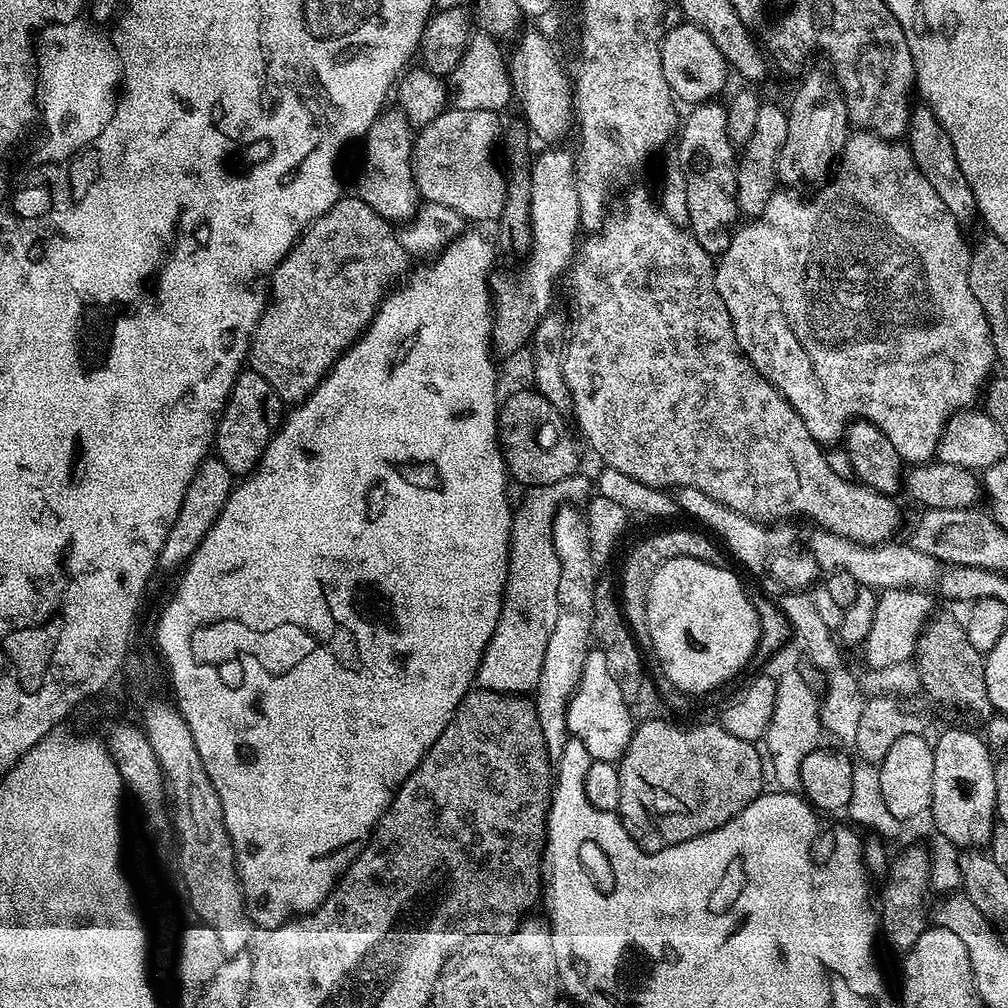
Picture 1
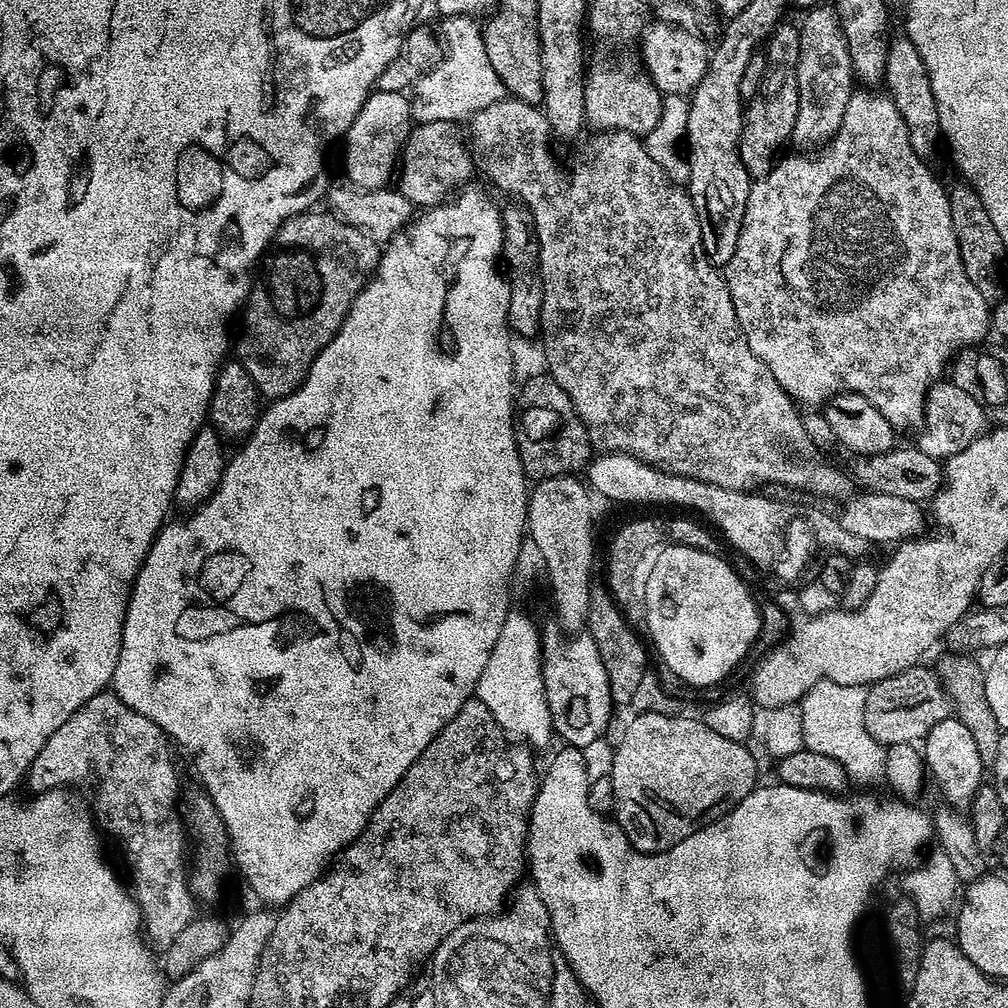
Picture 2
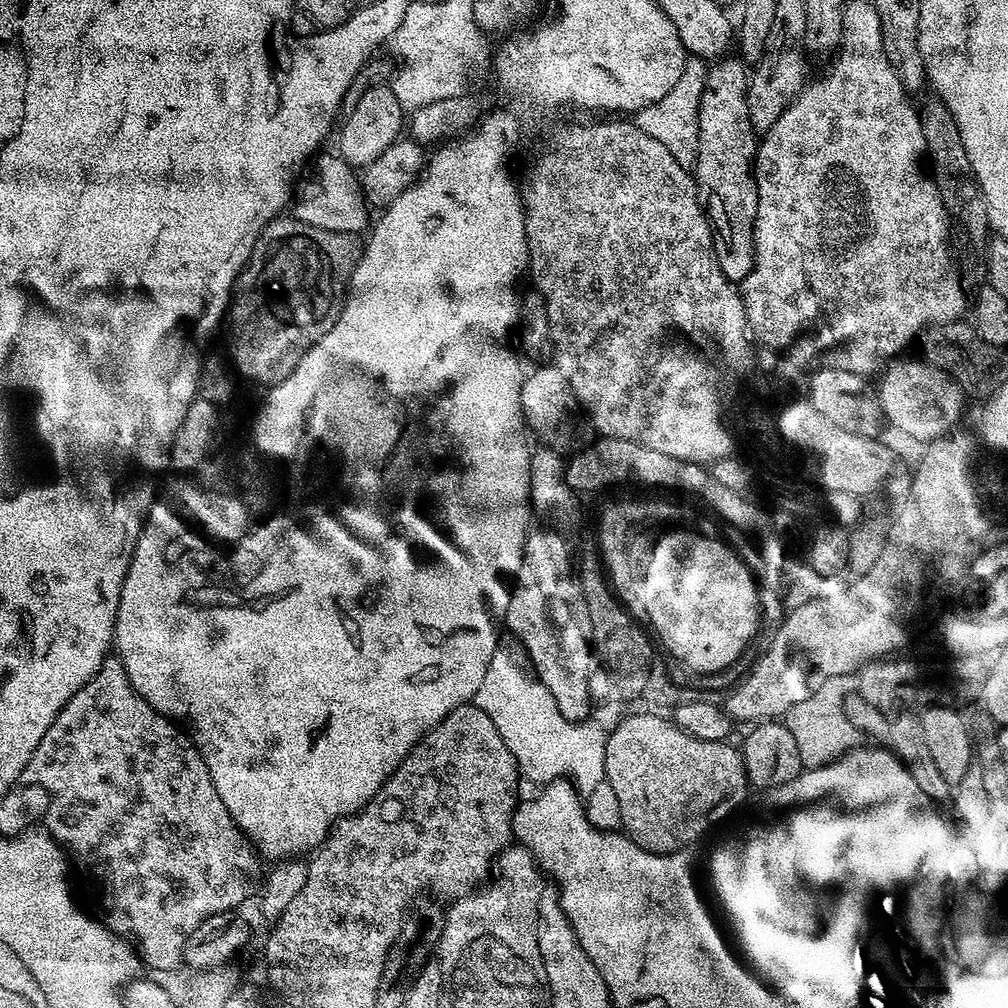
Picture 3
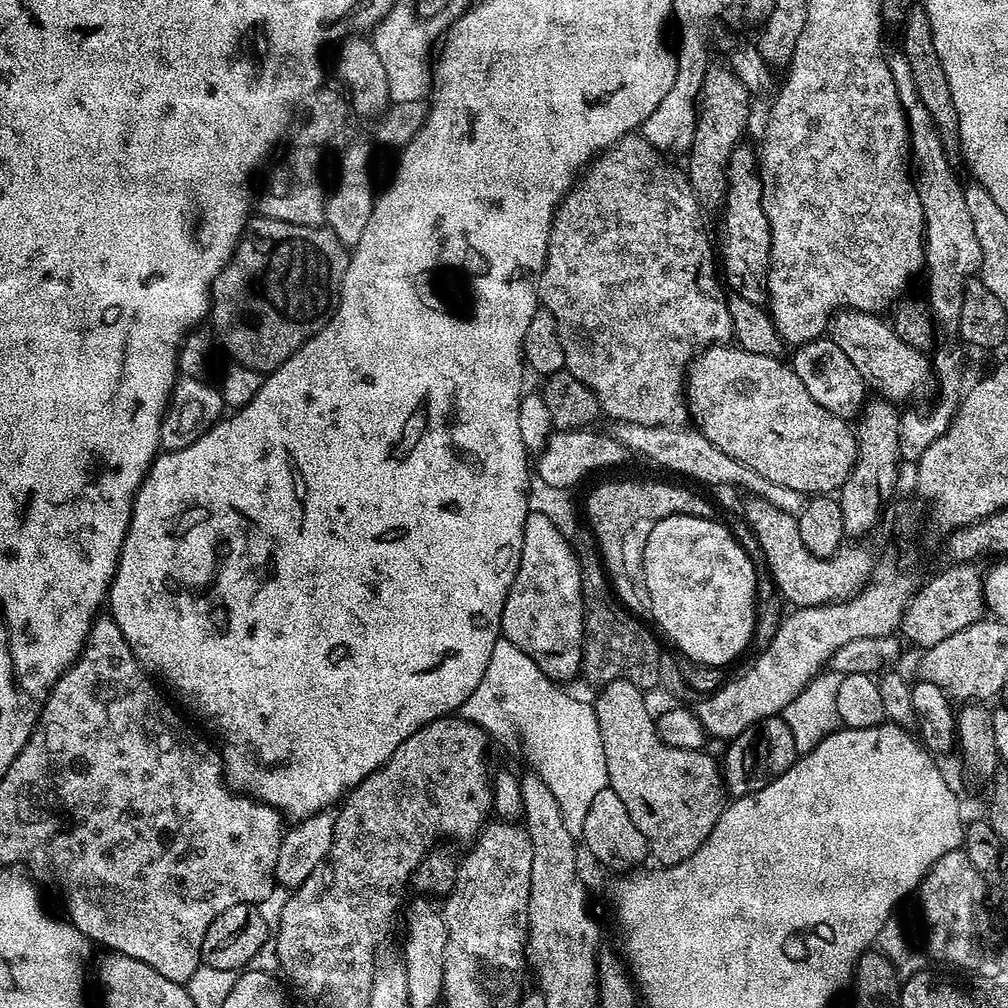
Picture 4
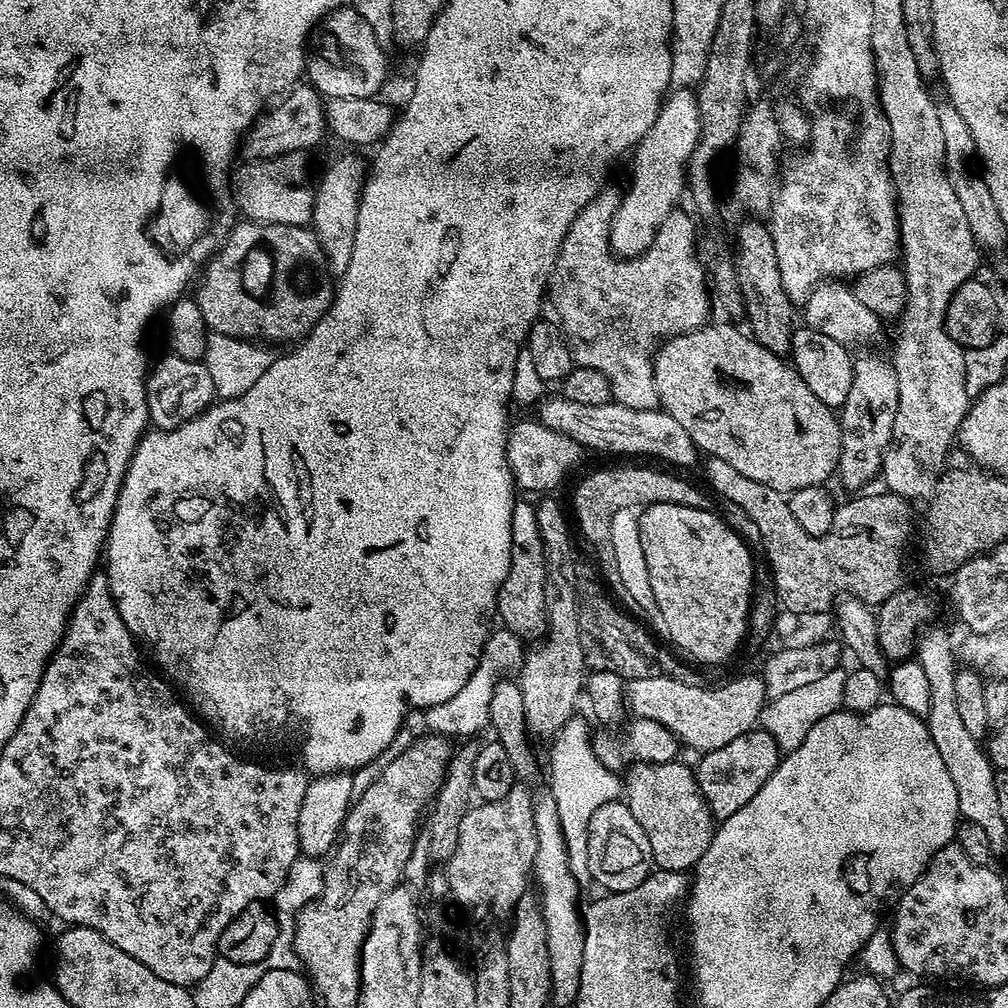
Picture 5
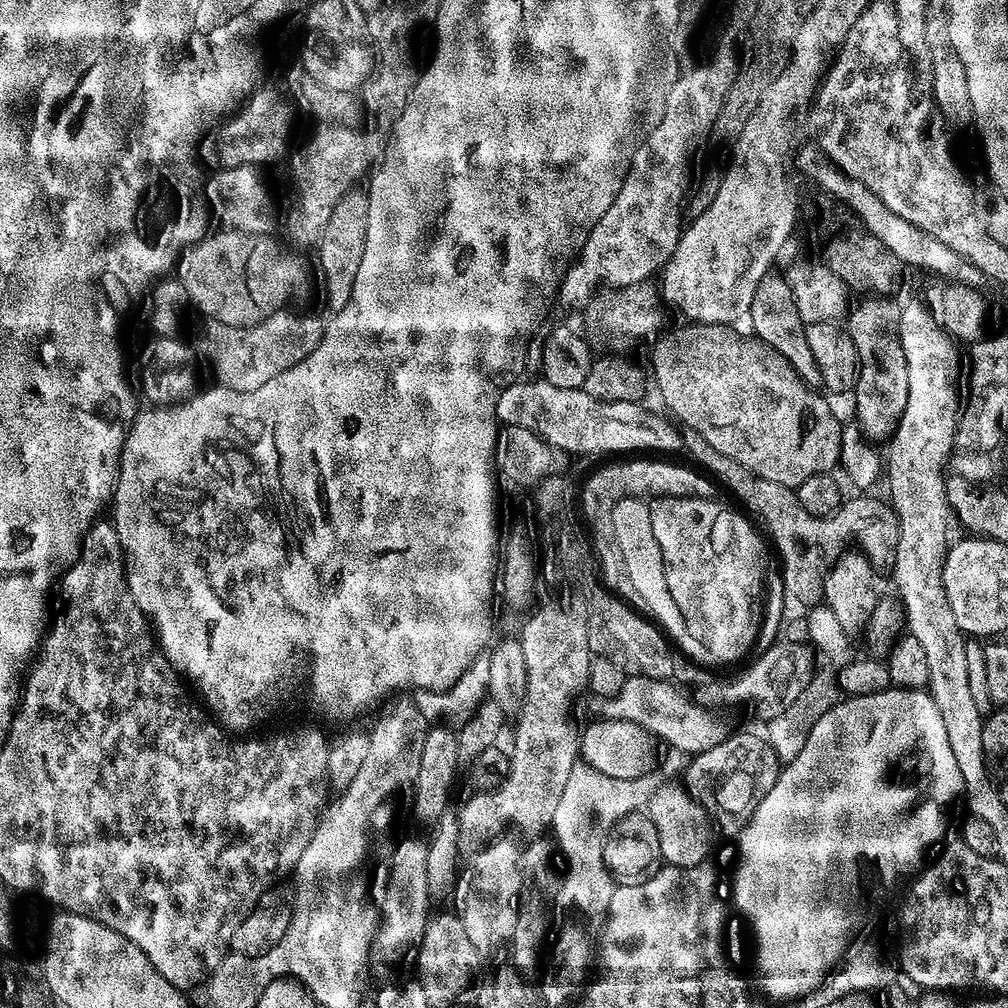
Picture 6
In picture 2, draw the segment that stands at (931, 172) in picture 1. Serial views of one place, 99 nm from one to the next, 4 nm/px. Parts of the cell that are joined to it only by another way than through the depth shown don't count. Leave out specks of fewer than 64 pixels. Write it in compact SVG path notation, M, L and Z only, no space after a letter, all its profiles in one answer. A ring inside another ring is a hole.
M906 34L893 35L889 39L887 50L887 64L885 72L887 91L895 102L903 121L910 130L911 145L919 153L925 153L929 142L940 140L942 136L941 119L938 118L937 103L934 100L933 87L930 85L929 71L926 70L922 56L917 47Z

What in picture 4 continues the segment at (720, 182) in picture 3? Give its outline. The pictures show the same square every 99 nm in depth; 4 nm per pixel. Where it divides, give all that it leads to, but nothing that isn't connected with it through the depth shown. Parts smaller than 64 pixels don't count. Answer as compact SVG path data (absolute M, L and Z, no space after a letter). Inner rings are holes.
M737 146L728 164L728 192L725 194L722 212L724 217L720 220L720 240L718 236L718 260L722 265L722 280L733 293L746 298L747 301L758 305L767 305L768 294L768 263L770 262L770 242L772 231L770 222L766 218L766 210L762 202L762 186L758 171L758 156L745 146Z

